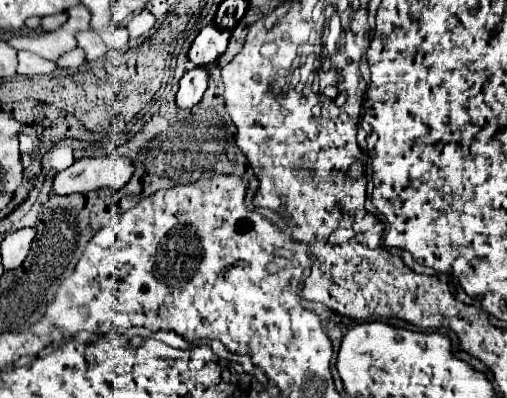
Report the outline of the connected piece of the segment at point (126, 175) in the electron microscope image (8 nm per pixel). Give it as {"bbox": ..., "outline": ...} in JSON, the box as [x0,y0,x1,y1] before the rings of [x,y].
{"bbox":[53,157,133,195],"outline":[[[83,157],[71,167],[59,171],[53,181],[53,191],[57,195],[87,193],[97,189],[123,189],[133,177],[133,163],[129,157]]]}

